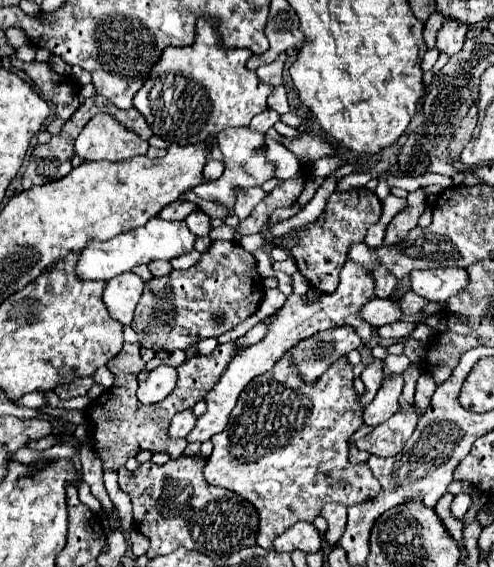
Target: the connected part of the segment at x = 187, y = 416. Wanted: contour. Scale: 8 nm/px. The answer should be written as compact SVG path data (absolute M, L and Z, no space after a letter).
M192 409L180 411L174 415L172 425L170 425L170 437L186 437L188 431L192 431L192 427L196 425L196 417Z

